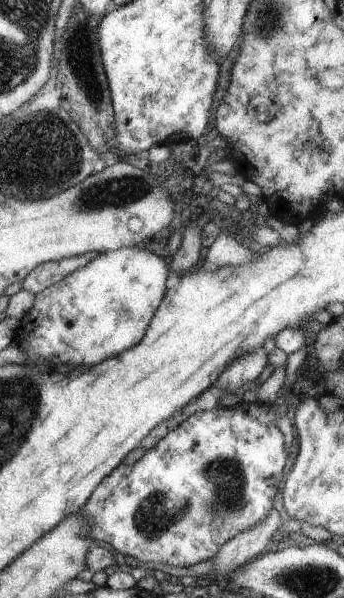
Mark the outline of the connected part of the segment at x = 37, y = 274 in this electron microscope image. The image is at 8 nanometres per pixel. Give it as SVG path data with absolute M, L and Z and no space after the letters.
M87 252L87 254L81 254L81 256L45 262L37 266L23 282L21 281L21 288L35 294L42 292L45 288L61 282L65 276L73 274L75 270L83 268L85 264L95 260L97 256L97 252Z

